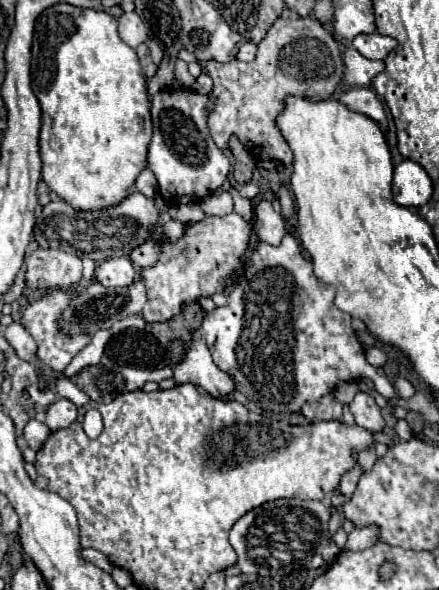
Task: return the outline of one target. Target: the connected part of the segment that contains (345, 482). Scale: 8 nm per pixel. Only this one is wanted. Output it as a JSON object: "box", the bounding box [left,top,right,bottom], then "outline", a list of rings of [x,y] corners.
{"box":[339,451,363,497],"outline":[[[353,451],[353,459],[355,459],[353,469],[349,469],[349,471],[341,477],[341,481],[339,481],[339,491],[341,491],[345,497],[351,497],[351,495],[353,495],[353,491],[355,491],[355,487],[357,487],[357,481],[359,481],[359,477],[361,477],[361,473],[363,473],[363,469],[361,469],[359,463],[357,463],[357,453],[355,453],[355,451]]]}

